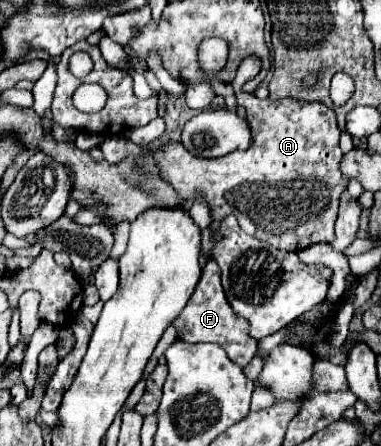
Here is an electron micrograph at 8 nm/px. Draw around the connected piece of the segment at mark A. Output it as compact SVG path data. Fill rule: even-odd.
M250 56L243 60L232 82L236 101L246 110L247 121L253 132L253 142L245 152L233 152L221 158L197 158L191 156L179 142L165 142L159 150L145 150L125 138L109 136L101 144L101 152L109 164L117 164L127 156L155 156L155 164L159 168L159 176L169 182L179 198L185 202L193 202L197 196L203 196L211 210L211 224L203 230L201 236L213 236L219 228L219 222L235 214L241 222L241 228L247 230L247 234L259 238L261 242L267 242L271 246L279 246L279 250L291 250L299 252L315 242L331 242L333 240L333 224L337 218L339 208L339 194L347 190L347 178L341 176L337 170L337 162L341 160L343 152L339 148L339 134L335 112L323 102L303 102L295 98L281 98L281 100L259 100L254 93L246 93L241 90L242 85L254 78L261 69L261 61L256 56Z

